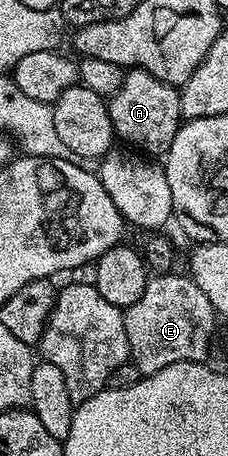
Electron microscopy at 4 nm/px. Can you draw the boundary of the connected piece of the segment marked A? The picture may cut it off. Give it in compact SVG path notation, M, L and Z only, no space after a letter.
M130 69L115 95L109 96L108 106L114 134L123 144L137 149L150 157L165 156L172 145L178 128L184 120L180 109L180 91L173 83L165 83L152 73Z

